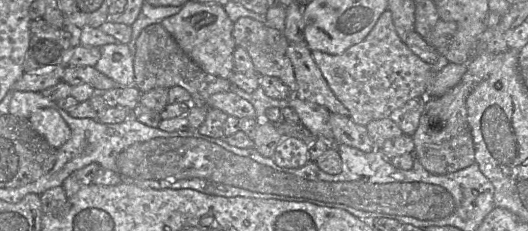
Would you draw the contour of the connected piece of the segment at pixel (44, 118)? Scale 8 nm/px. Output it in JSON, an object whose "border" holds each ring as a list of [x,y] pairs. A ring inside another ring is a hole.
{"border":[[[37,110],[31,114],[29,121],[36,131],[56,149],[64,145],[71,136],[70,128],[54,110]]]}

